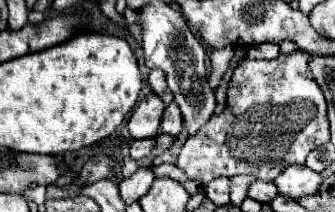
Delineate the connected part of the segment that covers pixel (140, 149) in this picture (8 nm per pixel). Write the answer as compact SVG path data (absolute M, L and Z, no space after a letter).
M143 139L143 141L133 141L131 143L131 159L139 161L143 159L155 145L155 139Z

